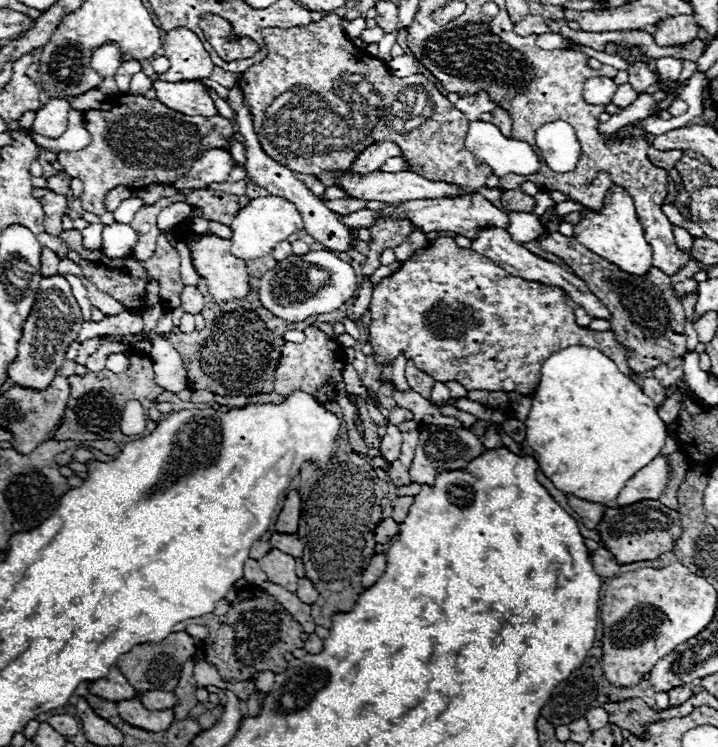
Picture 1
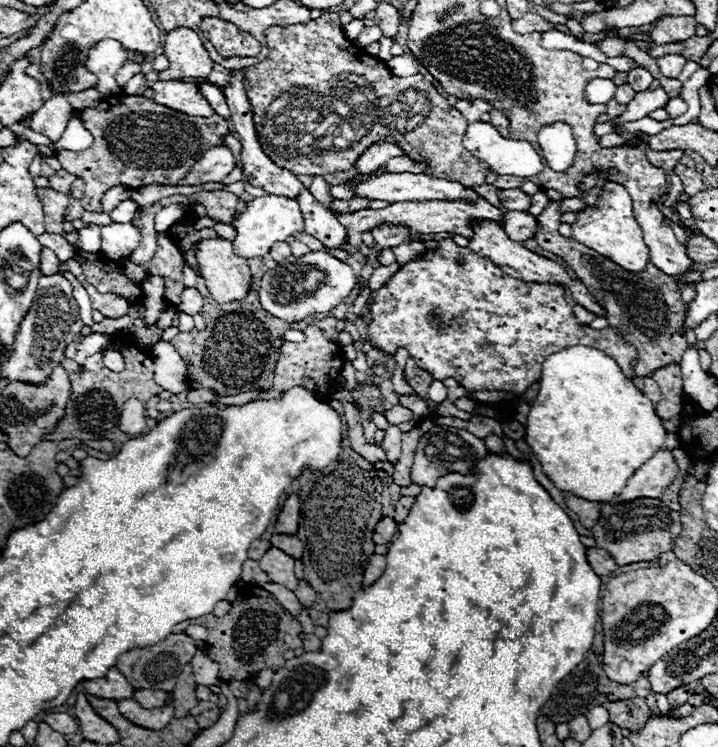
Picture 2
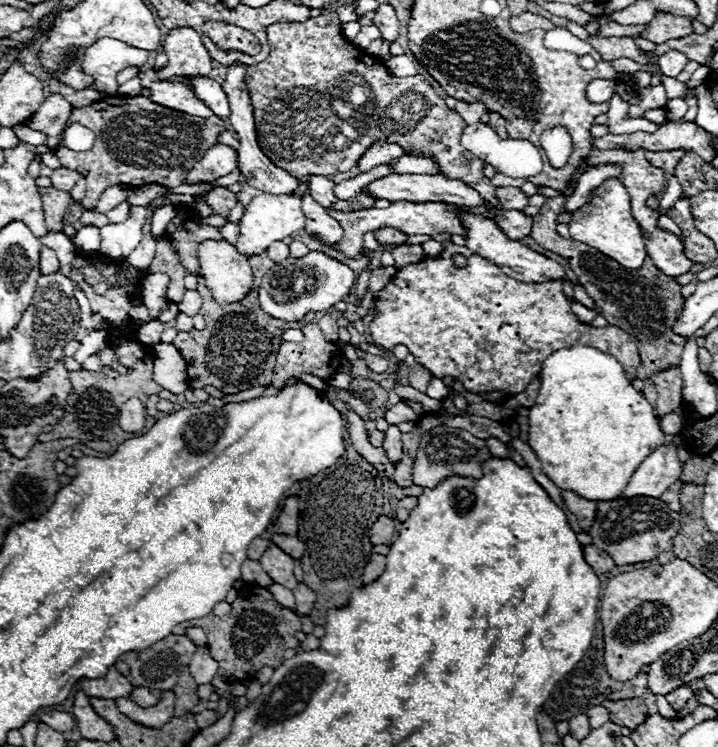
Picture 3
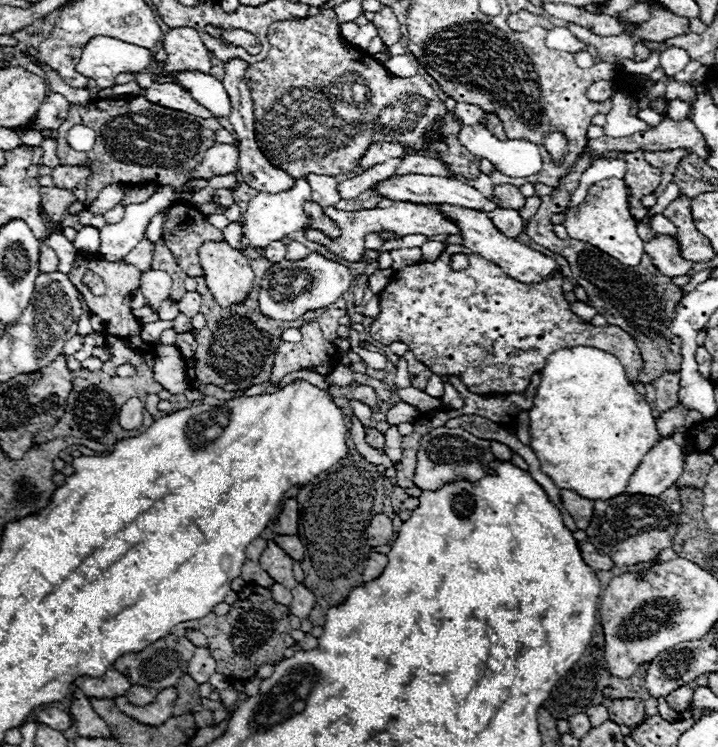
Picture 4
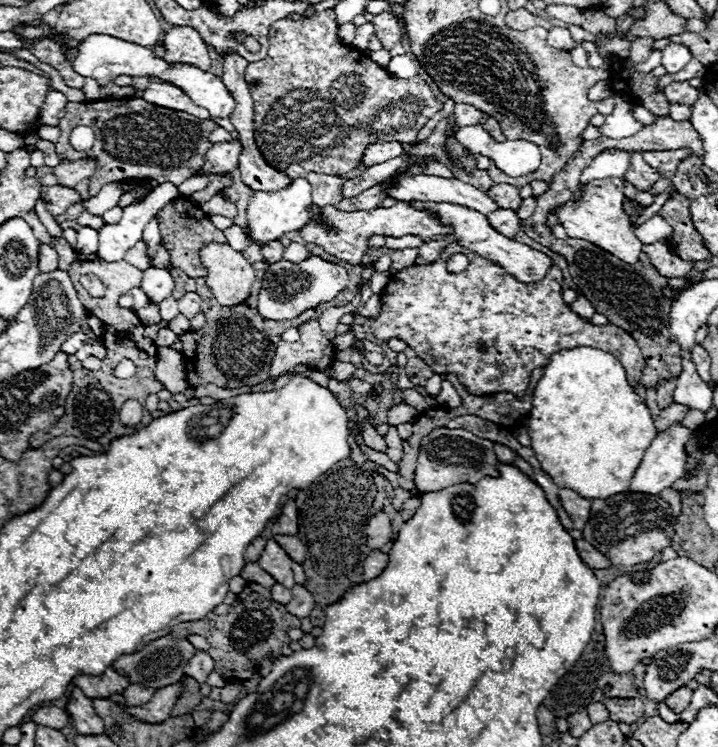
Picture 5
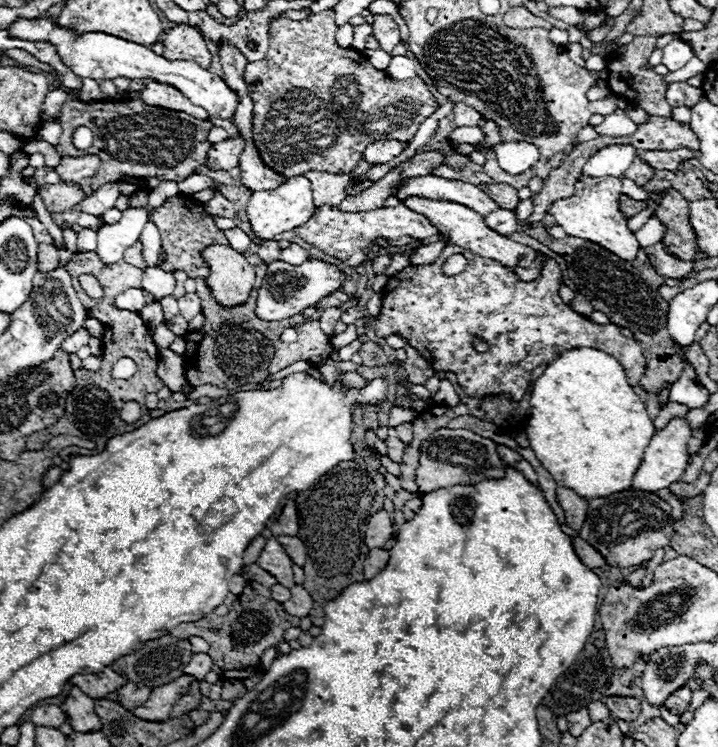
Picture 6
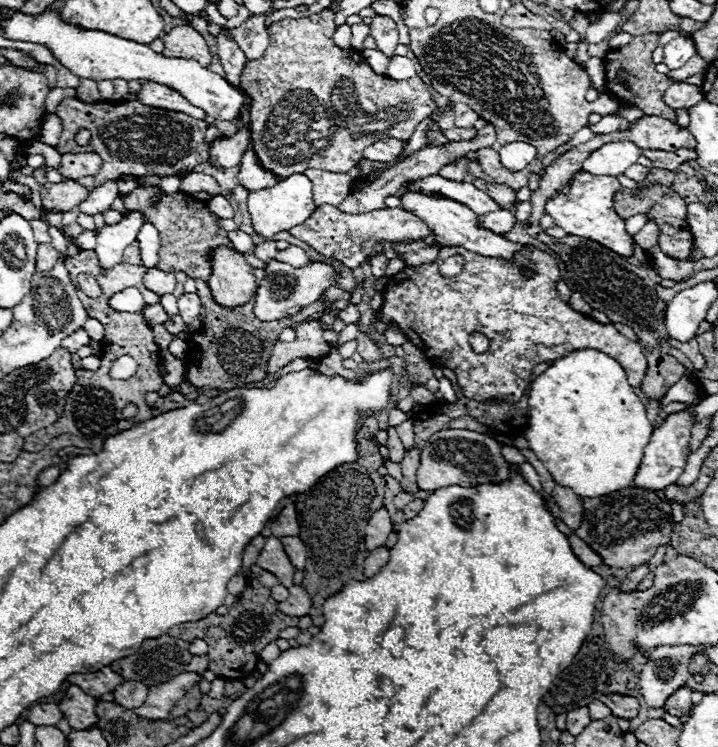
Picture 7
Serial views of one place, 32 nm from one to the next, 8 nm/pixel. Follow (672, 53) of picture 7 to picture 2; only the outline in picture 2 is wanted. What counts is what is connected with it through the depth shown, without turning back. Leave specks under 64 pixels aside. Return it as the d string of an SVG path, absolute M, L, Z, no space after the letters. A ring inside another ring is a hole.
M668 54L668 56L658 58L658 68L660 68L662 76L666 76L666 78L678 78L684 64L686 64L686 60L682 56L670 56Z

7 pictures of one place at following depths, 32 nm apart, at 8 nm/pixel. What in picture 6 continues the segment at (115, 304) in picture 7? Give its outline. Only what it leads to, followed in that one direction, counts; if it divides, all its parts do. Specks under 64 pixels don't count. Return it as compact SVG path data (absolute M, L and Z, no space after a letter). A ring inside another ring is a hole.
M126 290L124 294L120 294L116 298L116 306L124 308L124 310L130 310L130 312L138 312L140 308L146 306L144 292L142 290Z

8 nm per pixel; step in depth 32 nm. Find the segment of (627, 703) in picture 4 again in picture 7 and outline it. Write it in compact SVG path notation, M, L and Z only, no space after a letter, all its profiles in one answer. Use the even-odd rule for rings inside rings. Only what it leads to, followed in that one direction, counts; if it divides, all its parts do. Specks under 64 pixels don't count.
M608 694L608 696L600 696L600 700L612 710L612 716L616 718L624 718L624 720L632 720L638 716L640 704L636 698L632 696L620 696L620 694Z

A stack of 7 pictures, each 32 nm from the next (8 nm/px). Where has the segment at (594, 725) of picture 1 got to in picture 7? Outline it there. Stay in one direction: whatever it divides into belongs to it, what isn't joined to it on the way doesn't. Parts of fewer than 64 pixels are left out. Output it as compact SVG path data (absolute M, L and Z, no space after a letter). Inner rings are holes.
M594 700L592 704L588 704L588 710L590 710L592 720L604 720L606 716L612 714L612 712L604 706L604 702L600 702L600 700Z

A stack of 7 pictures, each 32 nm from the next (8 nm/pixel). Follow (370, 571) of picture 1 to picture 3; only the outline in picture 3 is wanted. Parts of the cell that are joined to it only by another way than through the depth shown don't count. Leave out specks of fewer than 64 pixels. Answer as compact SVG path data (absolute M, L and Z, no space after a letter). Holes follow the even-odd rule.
M372 554L366 568L364 568L364 584L374 582L386 568L386 556L382 554Z

